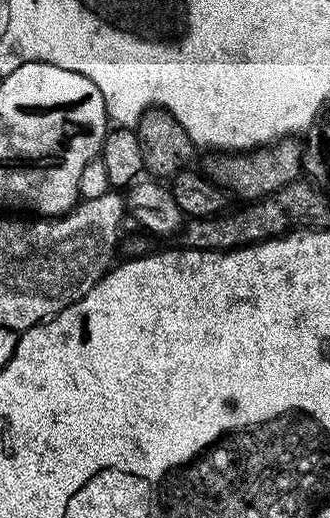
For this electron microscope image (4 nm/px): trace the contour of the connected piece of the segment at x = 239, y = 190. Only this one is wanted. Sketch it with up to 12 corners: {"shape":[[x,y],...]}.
{"shape":[[289,137],[247,153],[216,153],[203,170],[252,201],[301,178]]}

